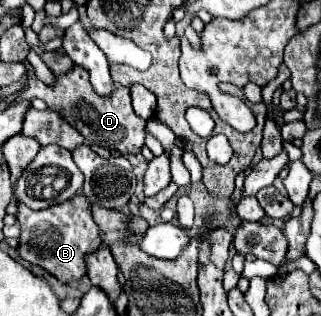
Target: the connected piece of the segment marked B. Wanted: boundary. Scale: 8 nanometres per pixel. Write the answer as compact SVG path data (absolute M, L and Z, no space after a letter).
M76 195L70 201L64 201L44 211L32 211L18 201L16 219L20 223L18 255L24 261L46 269L62 283L80 281L86 275L86 255L102 245L100 227L94 223L92 205L84 195Z

